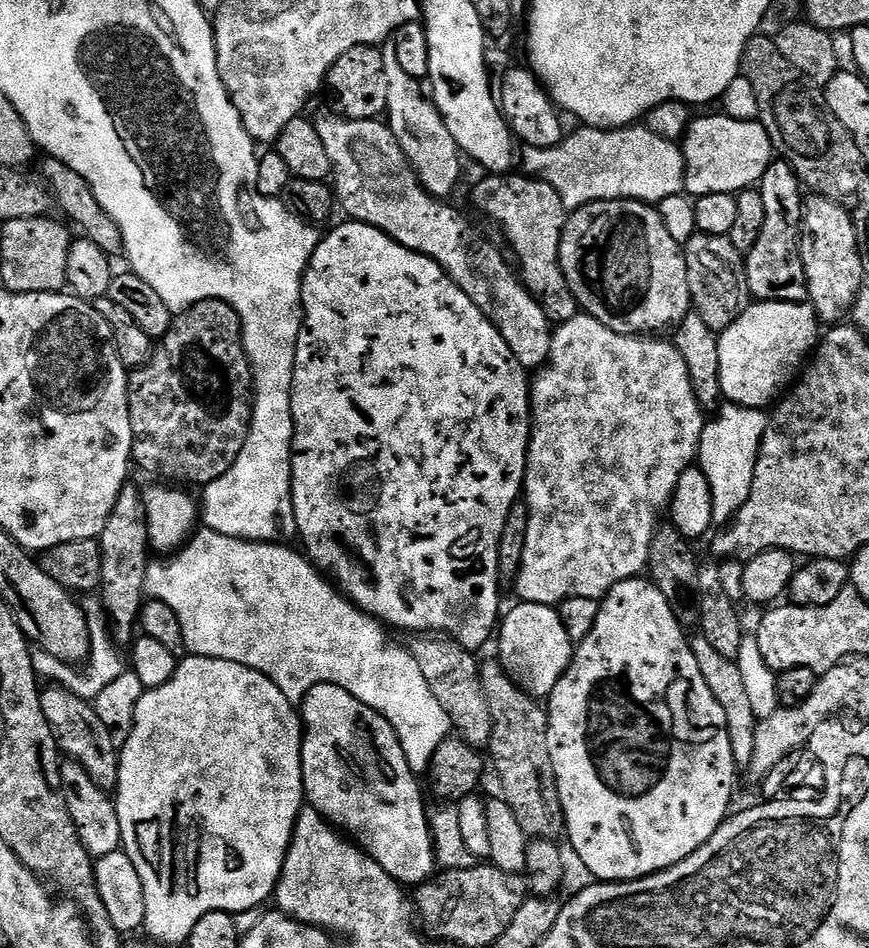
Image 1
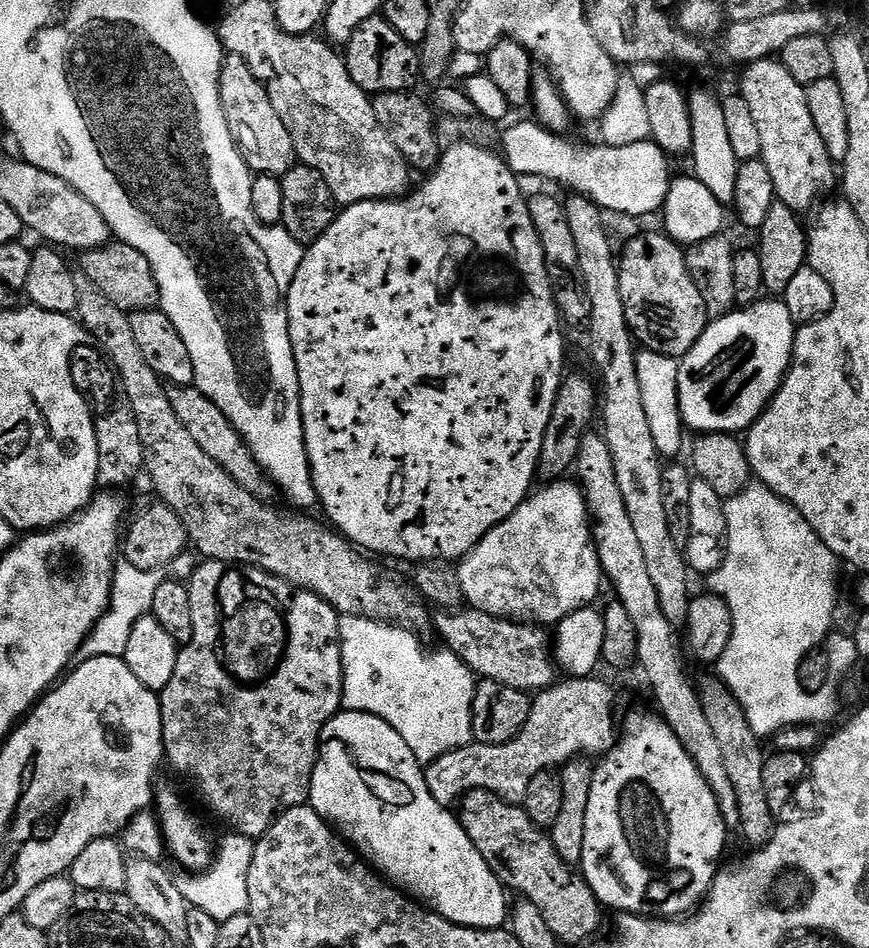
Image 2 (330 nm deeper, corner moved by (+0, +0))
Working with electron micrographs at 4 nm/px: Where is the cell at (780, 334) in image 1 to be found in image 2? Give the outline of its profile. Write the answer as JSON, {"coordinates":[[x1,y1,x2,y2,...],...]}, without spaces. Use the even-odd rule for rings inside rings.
{"coordinates":[[760,298,755,304,733,310,729,316,715,317,705,328,702,338,679,361,678,402,685,429,696,434,744,434,767,409,780,389,788,367,792,365,792,347,796,341,795,320,790,318,783,299]]}

